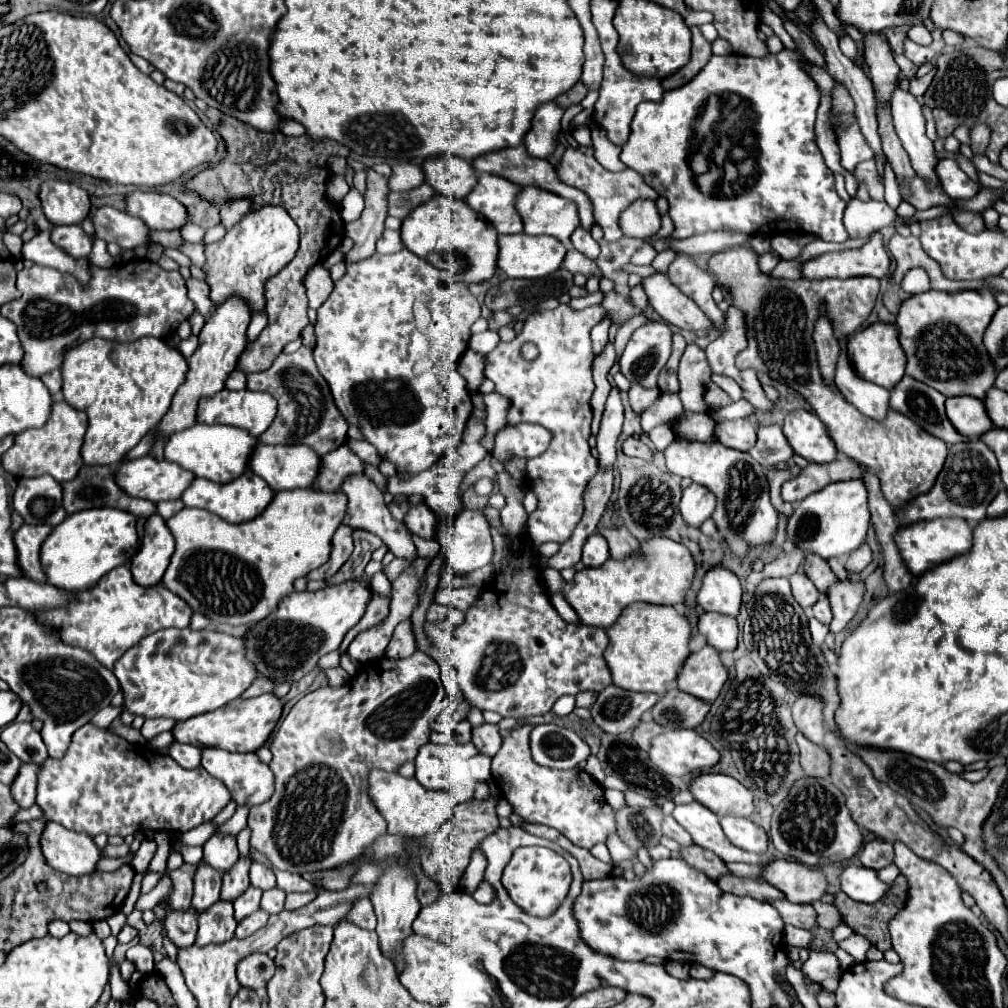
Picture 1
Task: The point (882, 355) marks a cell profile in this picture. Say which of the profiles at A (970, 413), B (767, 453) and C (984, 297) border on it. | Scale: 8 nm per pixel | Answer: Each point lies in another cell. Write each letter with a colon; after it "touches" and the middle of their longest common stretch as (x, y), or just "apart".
A: apart
B: apart
C: touches (901, 346)

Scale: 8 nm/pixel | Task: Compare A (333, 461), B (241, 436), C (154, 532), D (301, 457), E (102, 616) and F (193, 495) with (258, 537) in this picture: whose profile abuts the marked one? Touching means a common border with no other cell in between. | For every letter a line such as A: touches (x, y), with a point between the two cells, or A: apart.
A: touches (325, 491)
B: apart
C: touches (172, 553)
D: touches (293, 488)
E: touches (178, 596)
F: touches (227, 520)

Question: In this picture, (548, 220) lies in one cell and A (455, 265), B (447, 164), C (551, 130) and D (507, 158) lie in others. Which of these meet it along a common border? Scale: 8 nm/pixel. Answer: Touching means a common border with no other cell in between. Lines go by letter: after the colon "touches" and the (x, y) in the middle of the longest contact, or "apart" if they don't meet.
A: apart
B: apart
C: apart
D: touches (559, 195)

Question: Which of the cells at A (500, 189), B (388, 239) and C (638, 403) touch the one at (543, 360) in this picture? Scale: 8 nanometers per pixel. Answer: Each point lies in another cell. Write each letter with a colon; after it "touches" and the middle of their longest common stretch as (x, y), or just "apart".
A: apart
B: apart
C: apart

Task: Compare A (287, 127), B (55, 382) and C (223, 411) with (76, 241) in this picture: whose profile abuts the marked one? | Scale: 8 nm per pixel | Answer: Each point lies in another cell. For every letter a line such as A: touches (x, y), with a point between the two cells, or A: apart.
A: apart
B: apart
C: apart

